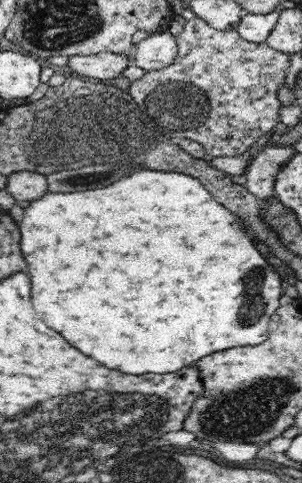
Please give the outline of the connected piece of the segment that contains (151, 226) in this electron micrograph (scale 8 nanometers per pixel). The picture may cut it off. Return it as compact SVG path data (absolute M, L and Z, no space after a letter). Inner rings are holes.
M137 171L103 189L91 189L83 193L47 193L41 199L33 200L24 209L19 226L21 251L29 267L31 295L37 317L41 317L41 321L45 321L57 333L61 333L81 353L97 359L109 369L119 369L123 373L173 373L215 351L259 345L268 338L267 325L271 322L272 315L279 307L279 299L284 294L285 282L251 245L247 235L241 231L237 219L229 213L229 209L219 205L197 179L189 175L165 171Z

